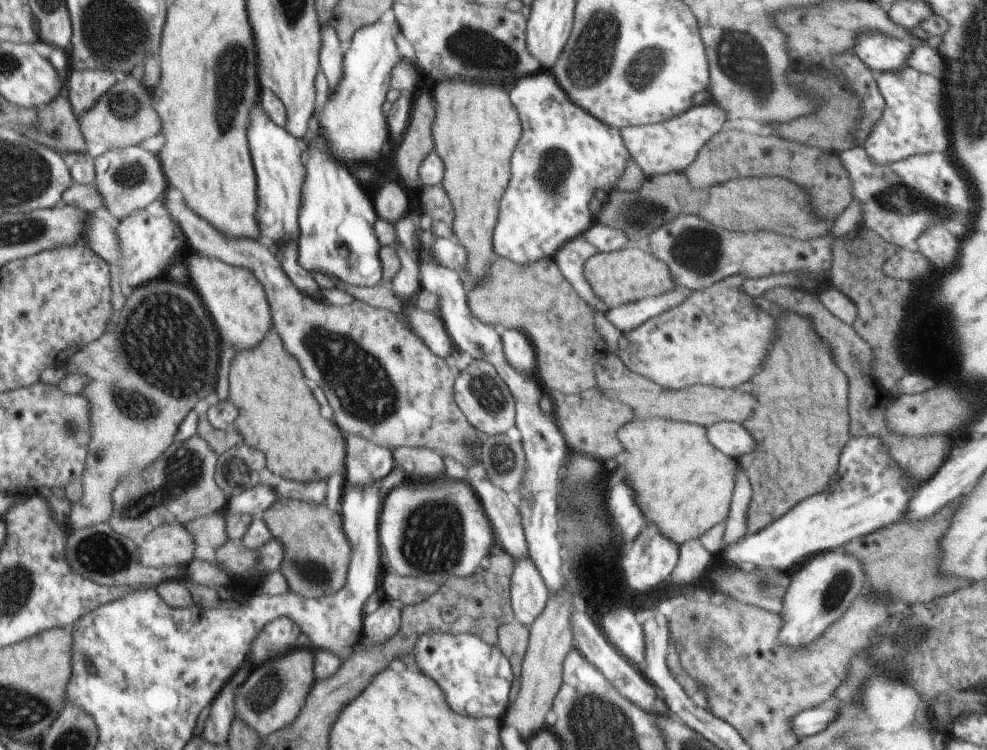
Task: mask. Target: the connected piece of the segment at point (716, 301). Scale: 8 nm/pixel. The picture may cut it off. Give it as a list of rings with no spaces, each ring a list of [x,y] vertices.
[[[733,274],[731,277],[725,278],[724,281],[718,281],[716,284],[706,287],[705,289],[692,290],[683,303],[664,311],[658,316],[650,316],[650,318],[644,322],[644,324],[638,326],[638,328],[632,329],[630,332],[622,333],[617,346],[617,352],[615,353],[616,356],[618,356],[631,371],[644,375],[647,379],[658,383],[658,386],[663,388],[680,390],[694,385],[706,385],[729,389],[745,387],[745,385],[748,386],[748,382],[750,382],[754,374],[760,371],[762,366],[764,366],[764,358],[766,358],[766,354],[768,354],[770,348],[772,348],[772,342],[774,342],[774,338],[776,338],[776,320],[774,320],[770,314],[762,312],[762,310],[754,304],[754,298],[748,296],[745,290],[742,290],[742,283],[746,278],[746,276],[741,274]]]

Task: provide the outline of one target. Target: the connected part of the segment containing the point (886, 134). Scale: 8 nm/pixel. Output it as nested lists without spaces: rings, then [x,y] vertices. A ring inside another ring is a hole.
[[[905,67],[896,73],[873,73],[877,79],[877,85],[881,89],[886,102],[886,109],[882,118],[878,120],[876,128],[869,134],[868,140],[862,142],[864,150],[870,159],[878,165],[889,165],[915,154],[940,153],[950,146],[948,140],[948,122],[942,108],[942,81],[934,75],[922,73],[912,67]]]

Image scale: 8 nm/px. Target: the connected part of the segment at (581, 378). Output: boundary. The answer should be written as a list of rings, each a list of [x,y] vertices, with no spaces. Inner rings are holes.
[[[499,258],[491,264],[488,277],[482,277],[467,293],[471,313],[484,324],[501,324],[506,329],[520,329],[533,343],[537,356],[536,377],[544,392],[577,395],[597,386],[596,369],[605,354],[605,345],[597,333],[596,314],[577,293],[554,259],[543,259],[534,265],[520,265]]]

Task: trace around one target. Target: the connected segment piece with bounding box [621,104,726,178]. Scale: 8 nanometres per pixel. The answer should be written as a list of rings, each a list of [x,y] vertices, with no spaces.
[[[714,104],[694,105],[684,114],[663,123],[621,129],[621,135],[632,160],[641,168],[646,178],[650,178],[668,173],[682,173],[686,170],[699,150],[712,136],[722,130],[724,120],[726,120],[726,114],[722,108]]]

